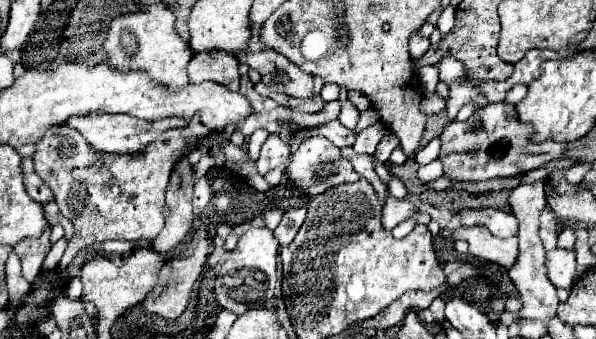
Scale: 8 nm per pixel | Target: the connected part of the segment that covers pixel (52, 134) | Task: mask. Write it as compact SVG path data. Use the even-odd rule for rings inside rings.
M192 117L186 127L162 133L162 139L154 141L154 147L144 149L142 153L122 155L98 153L84 141L78 131L72 131L62 125L50 127L42 141L36 143L34 169L52 189L60 213L74 225L74 235L68 241L66 253L60 261L60 269L66 269L68 261L72 261L80 249L96 241L122 239L132 243L152 243L164 227L162 207L174 165L178 163L178 159L194 151L200 141L212 135L212 132L213 130L198 121L198 117ZM62 141L72 141L74 147L64 153L58 153L62 149Z

